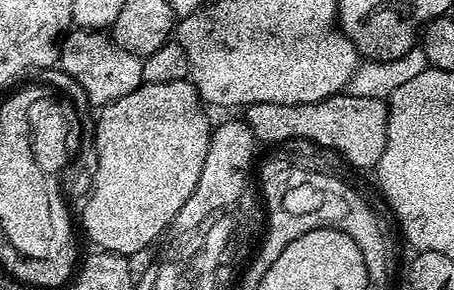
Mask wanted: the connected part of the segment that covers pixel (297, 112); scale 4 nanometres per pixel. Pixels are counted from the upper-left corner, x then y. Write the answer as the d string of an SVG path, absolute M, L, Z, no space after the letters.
M344 92L317 103L249 105L245 109L245 120L256 142L291 141L300 137L303 141L312 141L323 149L340 153L349 164L359 169L374 170L387 142L387 107L388 102L381 98L354 98Z

